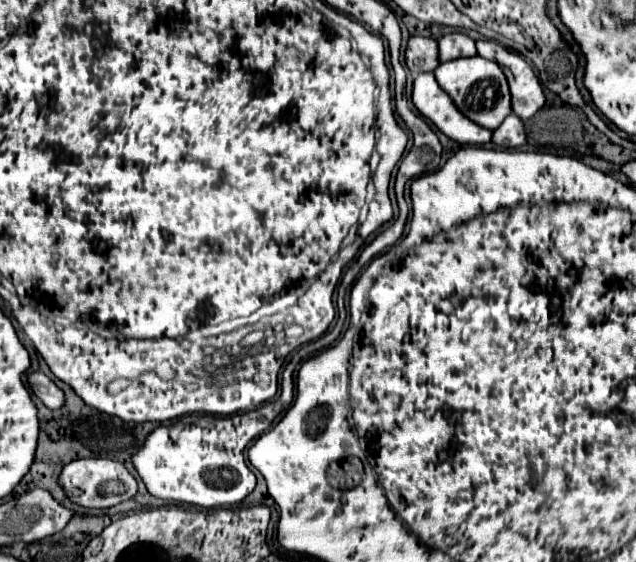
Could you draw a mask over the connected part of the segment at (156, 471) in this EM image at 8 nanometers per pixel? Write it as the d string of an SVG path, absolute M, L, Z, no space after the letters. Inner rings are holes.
M282 391L276 401L248 413L230 417L194 415L172 425L160 425L150 431L140 449L132 453L132 463L148 493L154 497L192 503L206 509L240 503L256 487L256 475L244 461L246 445L270 429L272 421L290 407L292 399L294 391Z

